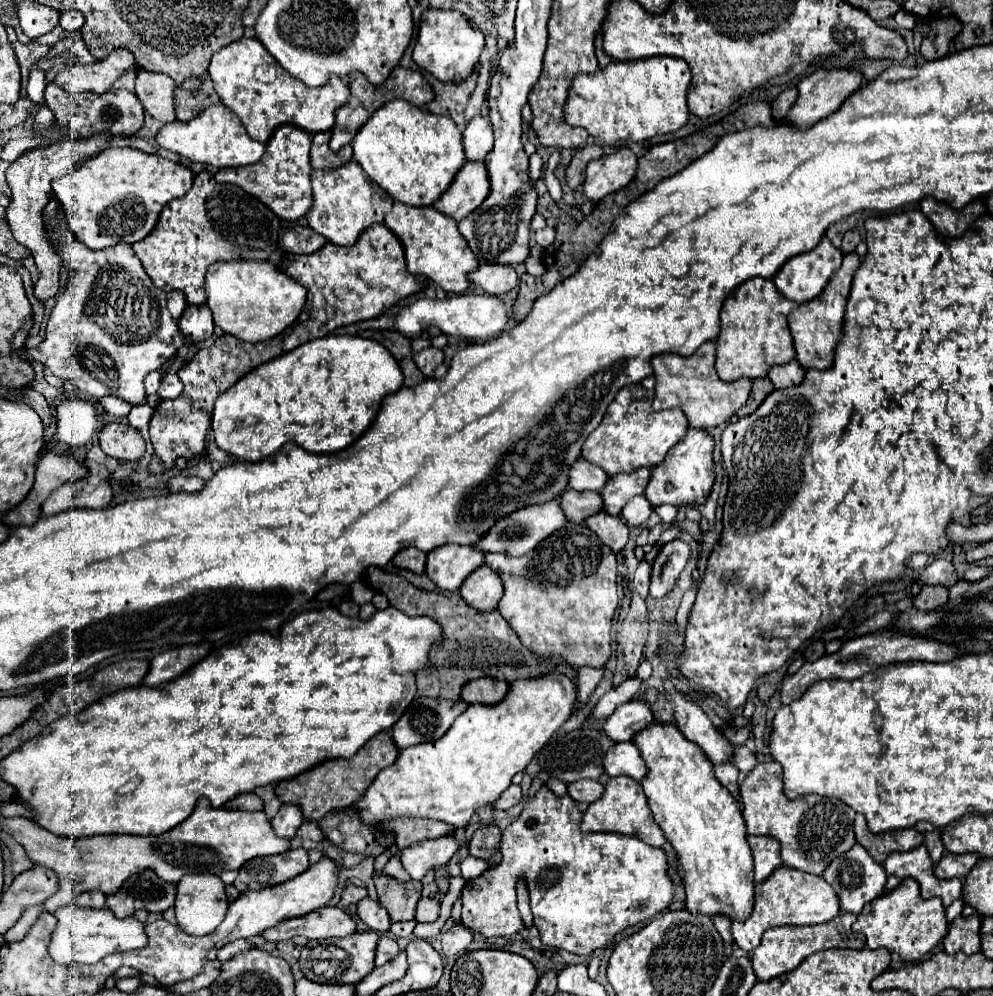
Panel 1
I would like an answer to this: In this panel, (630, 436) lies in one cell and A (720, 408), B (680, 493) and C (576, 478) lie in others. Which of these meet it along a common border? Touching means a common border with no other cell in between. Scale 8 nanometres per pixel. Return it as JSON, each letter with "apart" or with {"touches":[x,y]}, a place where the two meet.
{"A":{"touches":[669,408]},"B":{"touches":[671,448]},"C":{"touches":[595,465]}}

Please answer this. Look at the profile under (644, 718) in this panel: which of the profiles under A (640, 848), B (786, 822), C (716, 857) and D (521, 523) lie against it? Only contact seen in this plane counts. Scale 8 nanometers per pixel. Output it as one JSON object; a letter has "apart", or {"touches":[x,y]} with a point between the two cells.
{"A":"apart","B":"apart","C":{"touches":[640,730]},"D":"apart"}

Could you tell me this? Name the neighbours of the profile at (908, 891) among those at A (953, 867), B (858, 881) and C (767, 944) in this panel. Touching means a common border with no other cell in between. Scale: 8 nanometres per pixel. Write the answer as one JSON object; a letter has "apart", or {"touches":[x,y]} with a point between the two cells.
{"A":"apart","B":{"touches":[870,902]},"C":{"touches":[859,931]}}

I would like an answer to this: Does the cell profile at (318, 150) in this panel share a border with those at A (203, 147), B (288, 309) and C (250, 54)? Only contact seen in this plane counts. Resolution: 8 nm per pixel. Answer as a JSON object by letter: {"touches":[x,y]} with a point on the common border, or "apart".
{"A":"apart","B":"apart","C":{"touches":[321,131]}}

